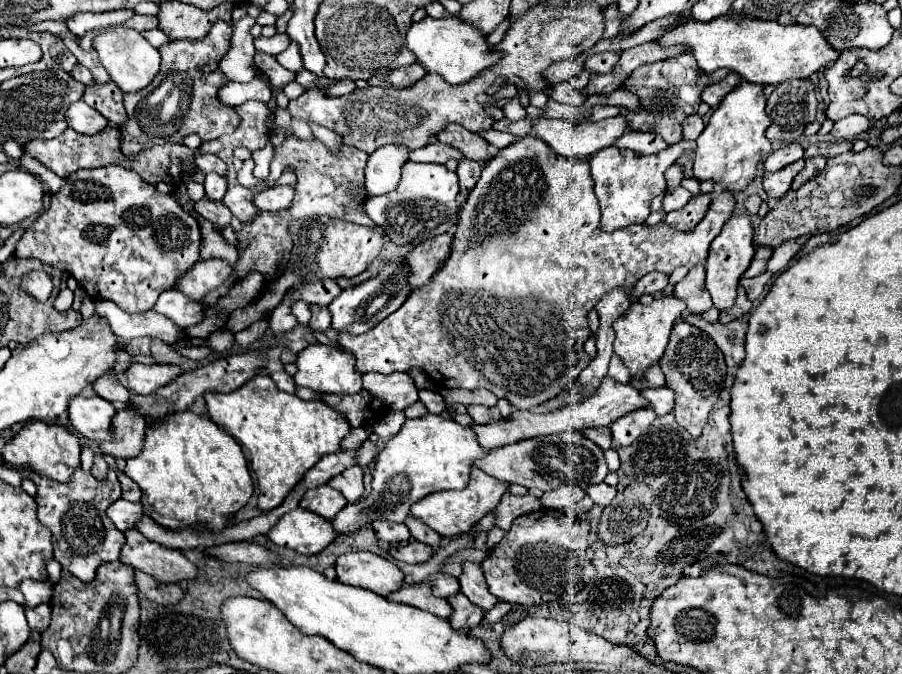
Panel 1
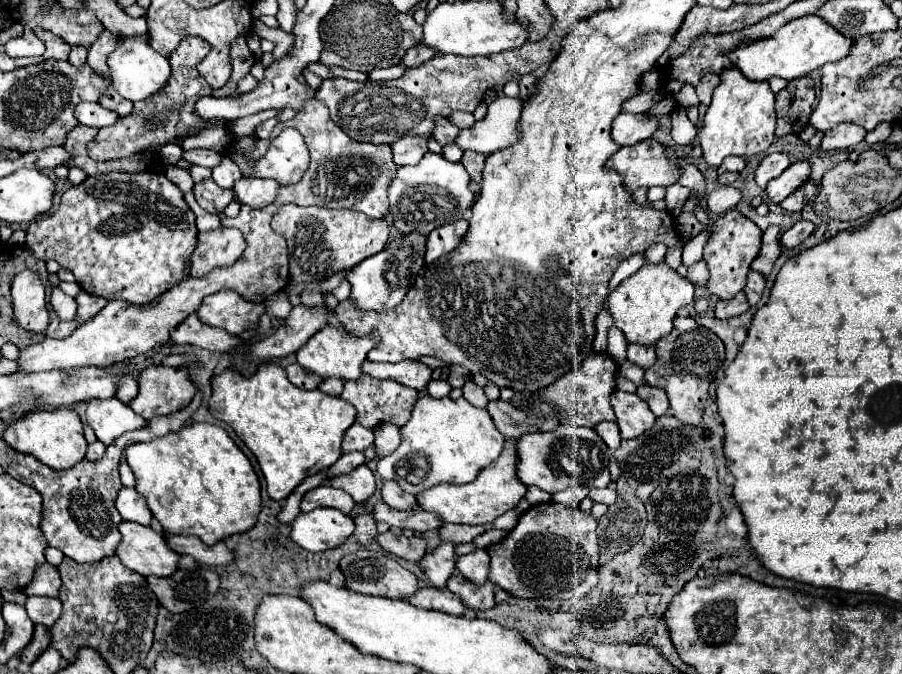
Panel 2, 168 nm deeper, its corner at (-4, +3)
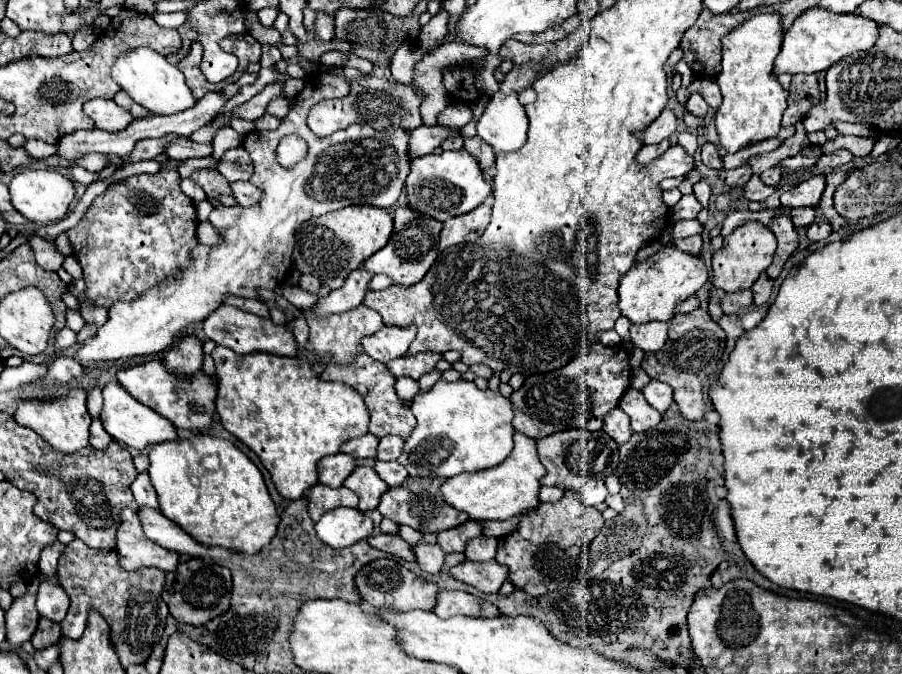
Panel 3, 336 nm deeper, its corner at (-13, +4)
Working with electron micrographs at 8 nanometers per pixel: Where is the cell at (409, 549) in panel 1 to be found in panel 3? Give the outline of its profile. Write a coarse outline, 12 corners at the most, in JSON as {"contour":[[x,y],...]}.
{"contour":[[377,532],[367,542],[403,560],[415,560],[413,546],[399,534]]}

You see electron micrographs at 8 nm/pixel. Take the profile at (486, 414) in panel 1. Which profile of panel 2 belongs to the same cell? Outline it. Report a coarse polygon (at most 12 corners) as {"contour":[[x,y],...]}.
{"contour":[[590,353],[538,393],[486,409],[510,439],[616,419],[618,365]]}

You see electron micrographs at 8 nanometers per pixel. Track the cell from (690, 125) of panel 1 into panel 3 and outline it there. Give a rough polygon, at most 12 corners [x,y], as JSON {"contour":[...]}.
{"contour":[[691,94],[685,108],[703,118],[707,114],[707,104],[701,94]]}

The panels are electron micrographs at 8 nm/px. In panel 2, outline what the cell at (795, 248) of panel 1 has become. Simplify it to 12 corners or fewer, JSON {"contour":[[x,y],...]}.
{"contour":[[798,221],[782,235],[782,247],[800,245],[814,231],[812,221]]}

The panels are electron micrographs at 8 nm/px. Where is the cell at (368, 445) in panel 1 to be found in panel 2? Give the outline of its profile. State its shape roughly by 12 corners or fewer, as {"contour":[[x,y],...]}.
{"contour":[[344,453],[332,467],[326,477],[350,473],[362,465],[364,453]]}

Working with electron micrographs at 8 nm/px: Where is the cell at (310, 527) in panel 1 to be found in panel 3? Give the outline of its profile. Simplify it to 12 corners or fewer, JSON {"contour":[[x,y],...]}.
{"contour":[[355,508],[325,512],[317,538],[345,548],[373,534],[373,522]]}

